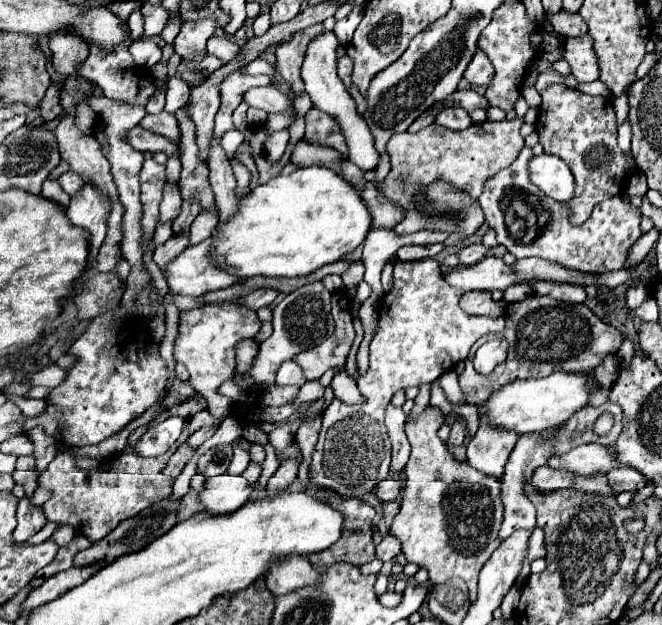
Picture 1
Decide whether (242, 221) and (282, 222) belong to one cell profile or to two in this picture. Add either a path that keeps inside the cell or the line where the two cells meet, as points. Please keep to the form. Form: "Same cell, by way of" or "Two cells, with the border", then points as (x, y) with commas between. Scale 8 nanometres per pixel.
Same cell, by way of (265, 221)

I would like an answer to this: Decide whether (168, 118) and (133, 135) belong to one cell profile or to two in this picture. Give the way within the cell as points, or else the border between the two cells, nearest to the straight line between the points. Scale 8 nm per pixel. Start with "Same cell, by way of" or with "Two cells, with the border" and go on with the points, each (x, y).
Two cells, with the border (140, 124), (144, 129), (147, 129), (152, 133), (157, 133), (158, 135), (167, 137), (170, 141), (173, 141), (175, 144), (177, 144)

